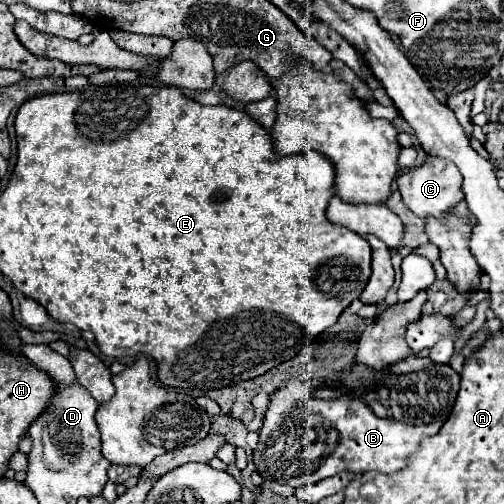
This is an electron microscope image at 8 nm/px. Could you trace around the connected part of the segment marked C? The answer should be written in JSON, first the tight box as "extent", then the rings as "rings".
{"extent":[398,157,464,219],"rings":[[[428,157],[424,165],[402,173],[398,177],[398,189],[404,205],[422,219],[444,219],[450,213],[450,209],[464,199],[464,195],[460,193],[460,171],[456,169],[456,165],[452,165],[452,161],[444,161],[438,157]]]}

